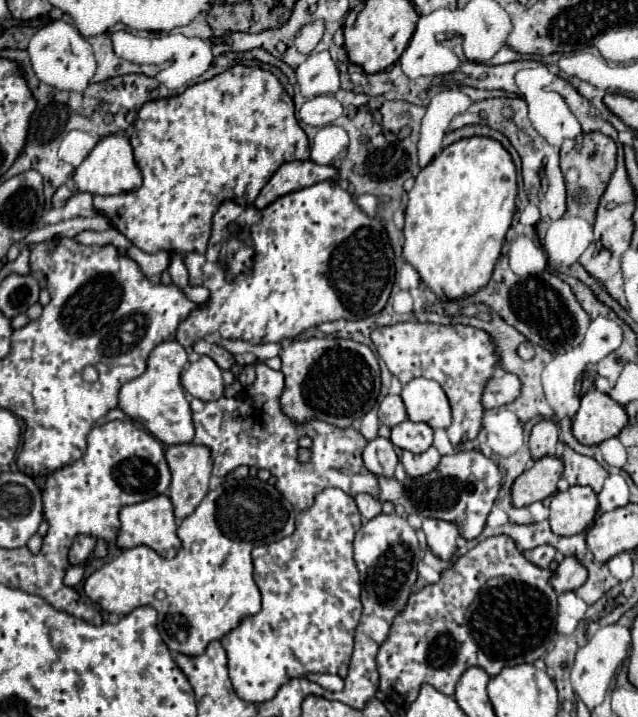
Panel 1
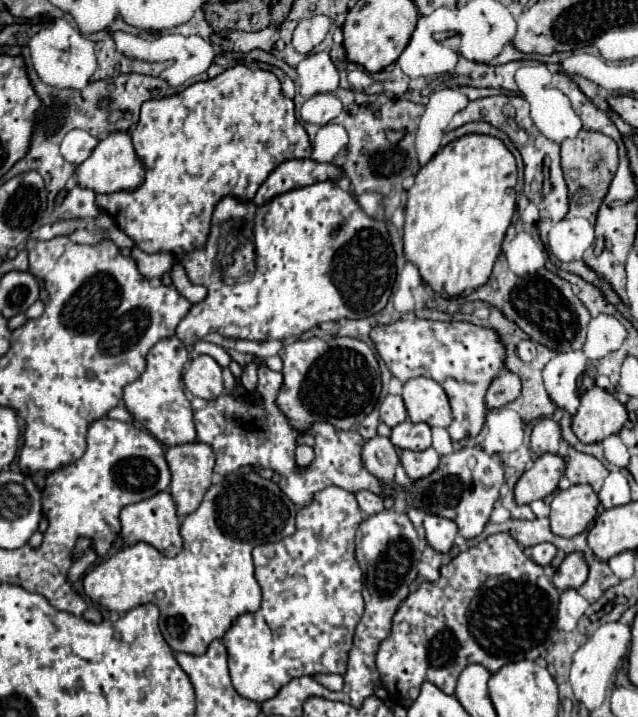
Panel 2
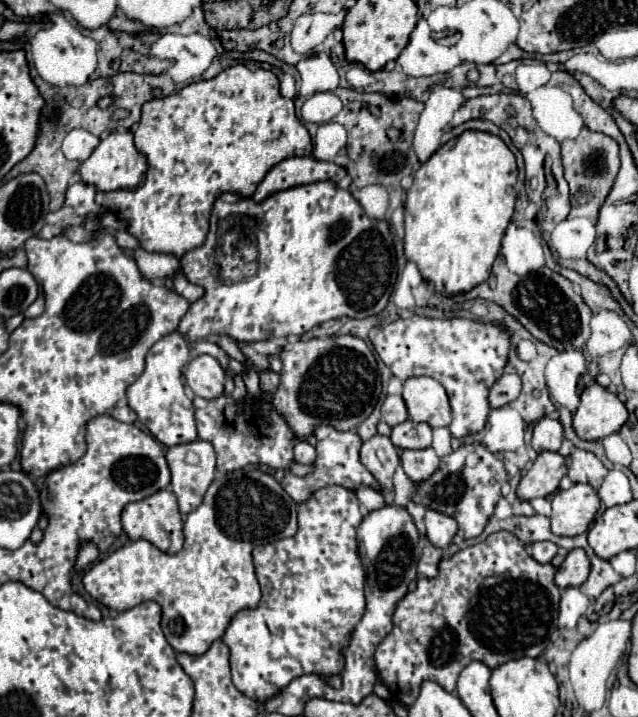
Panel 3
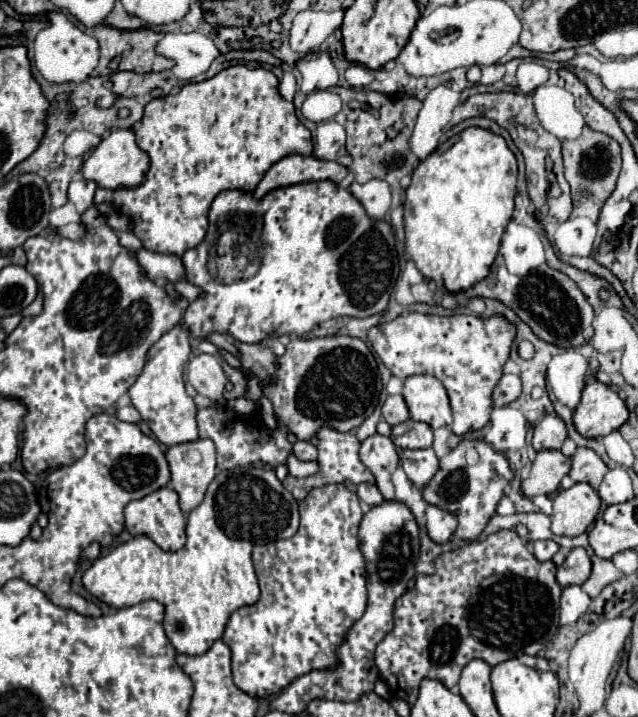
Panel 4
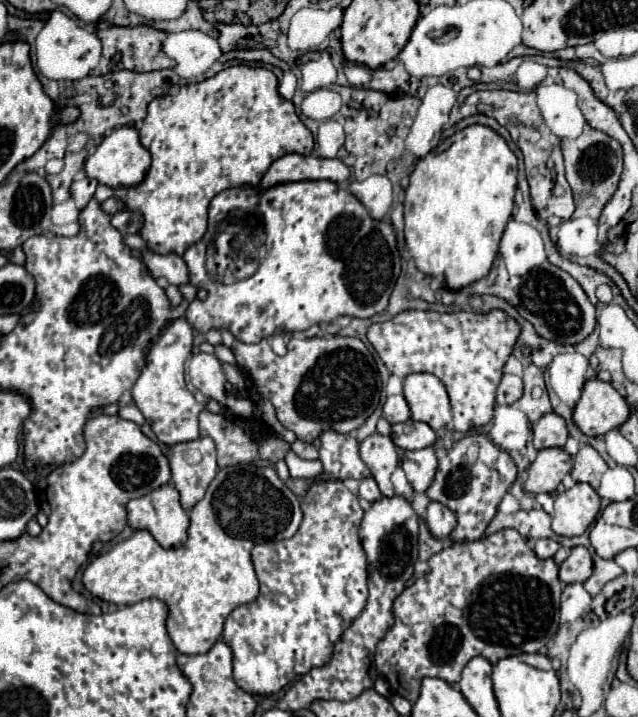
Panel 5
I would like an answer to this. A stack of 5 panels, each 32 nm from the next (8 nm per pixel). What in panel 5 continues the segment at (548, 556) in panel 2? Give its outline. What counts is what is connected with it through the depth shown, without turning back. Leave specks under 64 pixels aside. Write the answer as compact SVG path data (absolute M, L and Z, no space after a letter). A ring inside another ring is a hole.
M536 540L536 542L534 542L534 552L536 552L536 556L542 558L542 560L552 558L558 548L560 548L560 544L554 542L554 540Z

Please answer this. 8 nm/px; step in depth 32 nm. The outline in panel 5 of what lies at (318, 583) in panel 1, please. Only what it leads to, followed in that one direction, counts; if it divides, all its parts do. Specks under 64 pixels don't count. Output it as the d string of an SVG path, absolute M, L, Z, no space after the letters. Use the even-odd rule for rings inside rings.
M322 482L308 490L300 508L304 518L298 532L290 540L254 546L252 562L260 580L260 596L254 604L250 604L250 610L248 604L236 608L224 624L222 640L234 654L234 682L252 696L276 694L310 668L326 666L332 658L334 644L360 616L368 598L366 556L358 538L364 510L358 504L358 496L352 494L342 482Z

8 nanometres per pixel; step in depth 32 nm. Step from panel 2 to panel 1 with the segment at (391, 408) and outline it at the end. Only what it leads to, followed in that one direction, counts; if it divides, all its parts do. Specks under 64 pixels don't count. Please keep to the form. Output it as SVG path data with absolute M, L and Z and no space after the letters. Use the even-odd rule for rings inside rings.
M388 394L388 396L382 400L380 408L378 408L378 420L380 420L382 424L386 424L388 428L404 422L404 420L406 420L406 410L404 410L402 398Z

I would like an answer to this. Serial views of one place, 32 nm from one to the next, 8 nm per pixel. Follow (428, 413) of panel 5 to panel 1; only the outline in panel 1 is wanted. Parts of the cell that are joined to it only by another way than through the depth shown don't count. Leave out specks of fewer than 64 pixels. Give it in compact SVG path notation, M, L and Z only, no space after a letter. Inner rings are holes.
M414 378L402 388L406 414L412 422L424 422L432 428L448 428L452 412L440 384L426 378Z

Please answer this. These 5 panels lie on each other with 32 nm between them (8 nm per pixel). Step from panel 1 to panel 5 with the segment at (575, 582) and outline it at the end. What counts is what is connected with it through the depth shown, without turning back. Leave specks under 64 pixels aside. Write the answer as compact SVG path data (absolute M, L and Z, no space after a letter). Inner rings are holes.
M584 546L572 548L570 556L560 564L558 578L562 584L584 582L592 574L592 558Z

